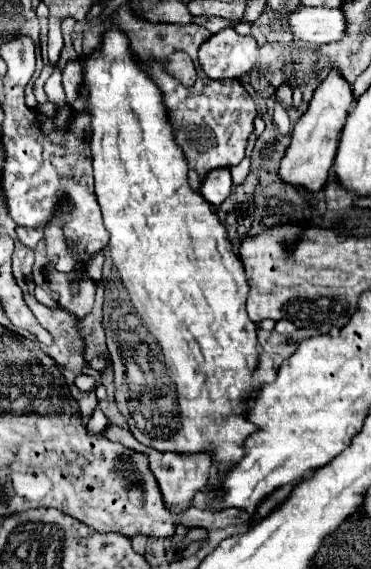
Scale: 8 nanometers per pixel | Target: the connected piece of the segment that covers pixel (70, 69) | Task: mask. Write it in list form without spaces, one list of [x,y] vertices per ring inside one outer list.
[[[68,61],[62,69],[64,75],[64,89],[68,101],[74,101],[78,97],[78,83],[82,83],[82,67],[80,61]]]

